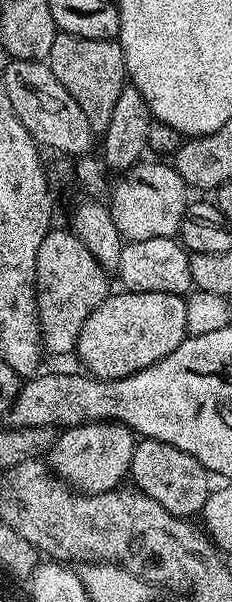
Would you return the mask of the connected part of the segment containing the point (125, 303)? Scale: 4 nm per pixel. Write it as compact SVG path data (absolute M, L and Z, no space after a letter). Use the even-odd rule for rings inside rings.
M120 292L106 297L102 305L91 311L77 340L76 356L81 356L82 363L89 368L86 370L98 381L123 379L151 367L151 363L171 355L189 333L182 294Z

